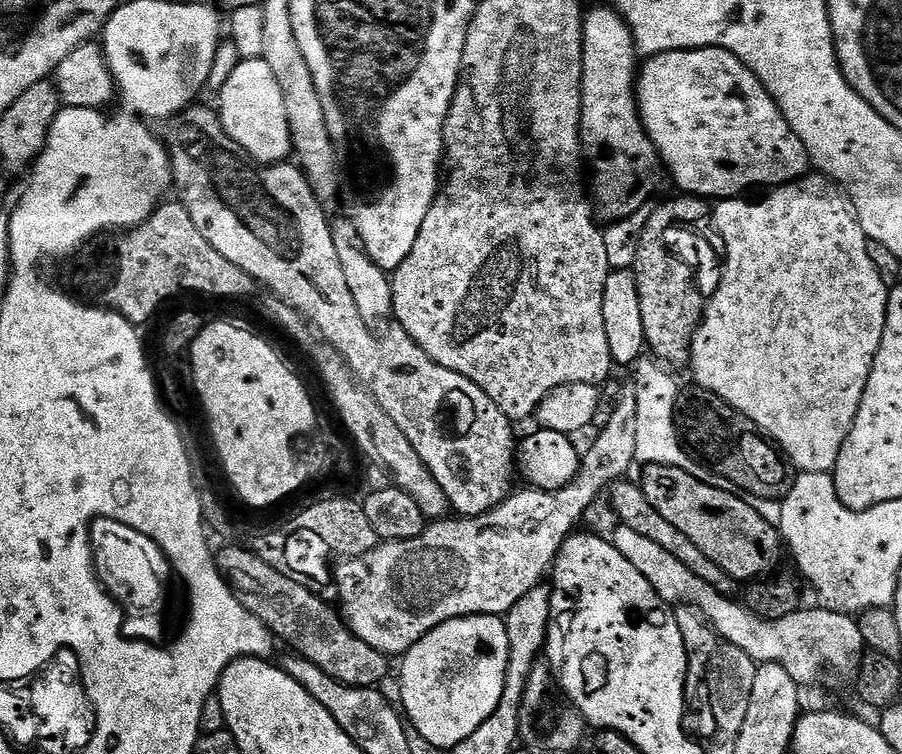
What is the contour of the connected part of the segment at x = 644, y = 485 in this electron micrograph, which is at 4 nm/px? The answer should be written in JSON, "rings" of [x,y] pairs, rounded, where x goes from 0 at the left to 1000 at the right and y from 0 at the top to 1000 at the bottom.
{"rings":[[[715,615],[712,626],[707,641],[712,655],[716,655],[716,666],[721,666],[743,698],[756,703],[756,708],[813,771],[838,772],[859,760],[856,757],[865,743],[867,712],[860,698],[847,691],[823,660],[793,649],[752,618]]]}

